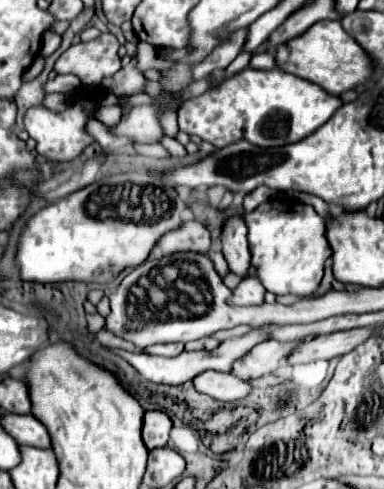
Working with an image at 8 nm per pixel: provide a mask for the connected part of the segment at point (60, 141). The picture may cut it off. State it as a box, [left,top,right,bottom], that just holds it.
[25,104,93,162]

